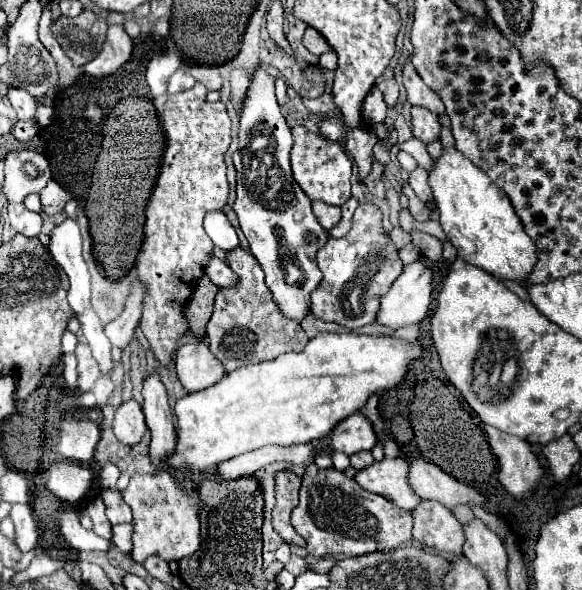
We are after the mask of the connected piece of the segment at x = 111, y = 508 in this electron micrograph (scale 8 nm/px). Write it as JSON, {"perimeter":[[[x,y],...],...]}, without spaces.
{"perimeter":[[[106,489],[102,493],[102,501],[106,506],[106,516],[112,525],[132,523],[132,511],[118,489]]]}

